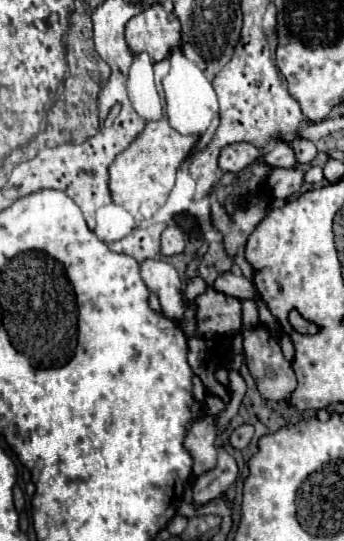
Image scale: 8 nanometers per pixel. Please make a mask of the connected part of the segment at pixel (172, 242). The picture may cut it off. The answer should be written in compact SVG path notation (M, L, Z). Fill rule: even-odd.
M177 226L165 228L161 234L161 254L163 256L175 256L181 254L185 248L186 236Z

